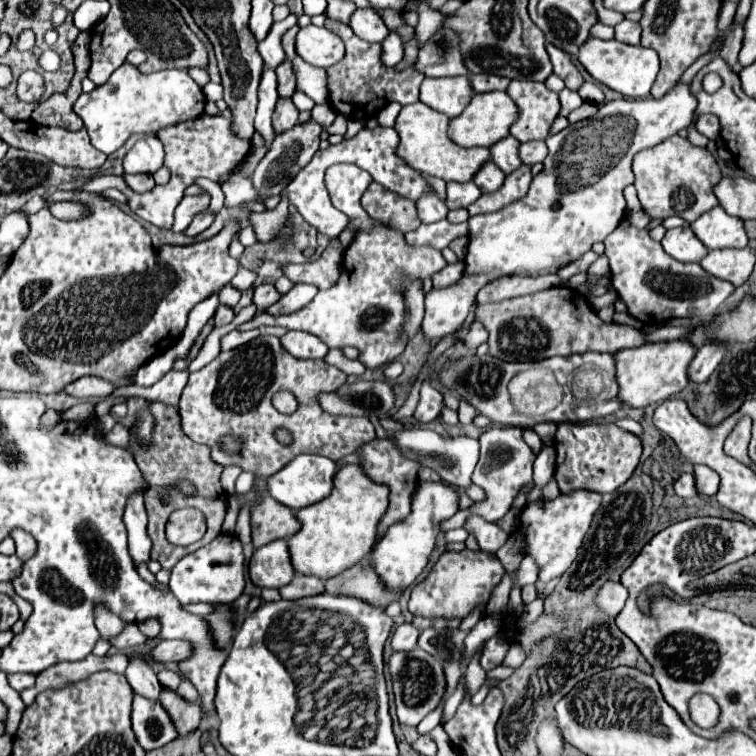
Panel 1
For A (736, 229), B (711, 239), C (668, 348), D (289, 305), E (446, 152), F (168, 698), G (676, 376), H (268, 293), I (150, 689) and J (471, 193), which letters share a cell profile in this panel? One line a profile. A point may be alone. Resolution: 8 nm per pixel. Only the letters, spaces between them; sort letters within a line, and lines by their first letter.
A B
C G
D
E
F
H
I
J

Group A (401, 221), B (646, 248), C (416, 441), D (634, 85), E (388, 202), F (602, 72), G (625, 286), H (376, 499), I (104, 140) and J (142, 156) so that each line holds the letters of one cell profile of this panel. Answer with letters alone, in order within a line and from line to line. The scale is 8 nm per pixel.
A E
B G
C
D F
H
I
J

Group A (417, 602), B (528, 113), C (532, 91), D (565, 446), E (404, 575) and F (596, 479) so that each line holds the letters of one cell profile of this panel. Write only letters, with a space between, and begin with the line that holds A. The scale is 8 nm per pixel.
A
B C
D F
E

